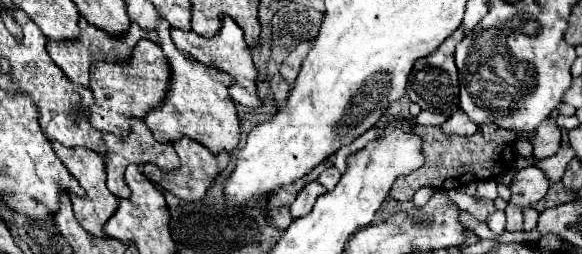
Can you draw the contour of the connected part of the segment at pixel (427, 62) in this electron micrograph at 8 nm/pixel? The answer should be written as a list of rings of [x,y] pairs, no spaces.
[[[462,28],[456,30],[456,34],[448,36],[438,50],[434,50],[432,54],[428,54],[426,58],[420,58],[410,74],[410,82],[408,82],[408,96],[412,102],[416,102],[422,110],[428,110],[432,114],[444,114],[444,116],[452,116],[454,110],[458,110],[458,70],[454,66],[454,48],[456,44],[462,40]]]

